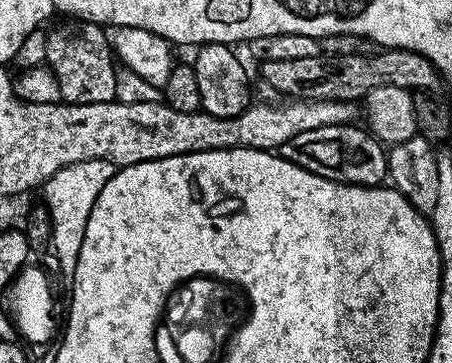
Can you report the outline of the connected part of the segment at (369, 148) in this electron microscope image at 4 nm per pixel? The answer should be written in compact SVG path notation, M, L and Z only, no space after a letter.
M328 125L320 129L308 129L308 133L296 133L283 143L280 154L308 173L316 173L337 183L355 183L357 187L377 187L388 175L388 151L369 130L358 125Z

